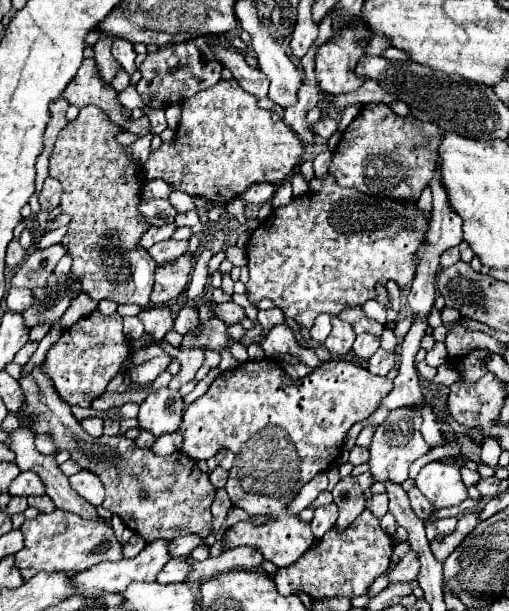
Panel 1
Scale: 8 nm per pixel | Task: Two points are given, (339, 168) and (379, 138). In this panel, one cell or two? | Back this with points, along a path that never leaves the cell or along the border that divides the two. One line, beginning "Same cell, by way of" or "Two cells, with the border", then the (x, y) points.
Same cell, by way of (358, 149)

